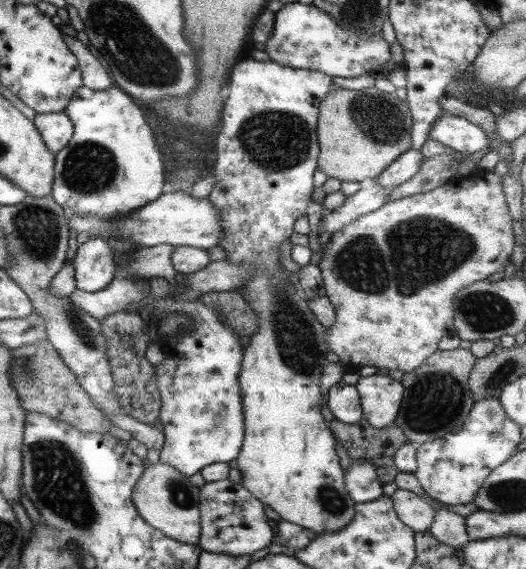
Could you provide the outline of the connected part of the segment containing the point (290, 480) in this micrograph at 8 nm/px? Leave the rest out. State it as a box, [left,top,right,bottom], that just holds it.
[207,61,374,535]

